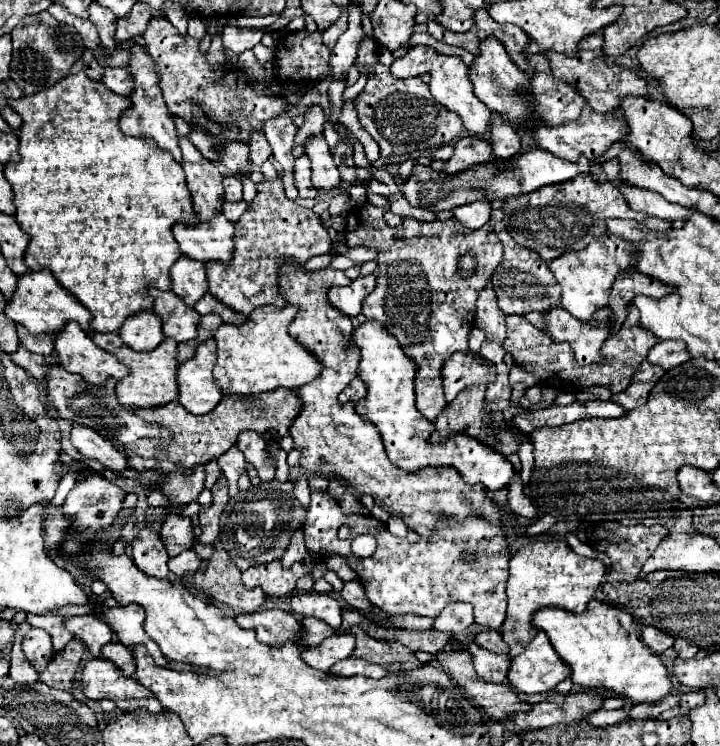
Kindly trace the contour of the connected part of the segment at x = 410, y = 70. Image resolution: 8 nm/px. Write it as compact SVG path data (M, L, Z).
M416 45L410 47L408 53L400 59L396 59L390 65L390 71L394 77L398 79L408 79L408 77L420 77L424 73L428 73L428 59L436 55L436 49L426 47L426 45Z

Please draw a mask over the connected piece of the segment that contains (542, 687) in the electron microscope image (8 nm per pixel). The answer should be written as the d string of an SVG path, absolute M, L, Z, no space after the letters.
M538 631L524 653L512 659L508 683L518 693L544 693L568 677L568 665L558 657L544 631Z

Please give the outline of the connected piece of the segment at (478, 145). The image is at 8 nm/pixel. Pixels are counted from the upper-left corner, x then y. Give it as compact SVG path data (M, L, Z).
M462 137L456 143L454 157L444 163L444 171L462 173L462 171L468 171L476 165L490 163L490 161L496 161L496 157L492 155L492 147L488 141L476 139L476 137Z

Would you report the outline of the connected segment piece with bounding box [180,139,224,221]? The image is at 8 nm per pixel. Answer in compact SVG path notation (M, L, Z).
M180 139L180 149L184 157L182 167L186 173L188 189L192 191L194 211L198 213L200 221L208 221L222 211L222 173L218 171L216 163L200 155L200 151L192 145L190 139Z

